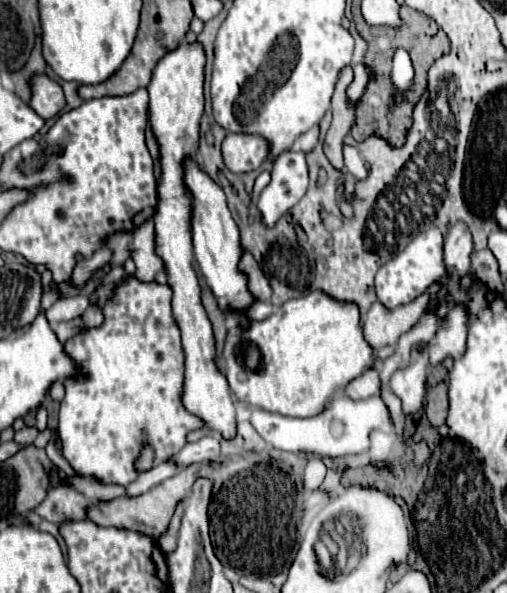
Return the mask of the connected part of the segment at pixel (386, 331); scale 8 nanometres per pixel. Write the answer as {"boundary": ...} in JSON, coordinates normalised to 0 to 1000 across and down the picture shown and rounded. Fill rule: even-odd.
{"boundary":[[[822,501],[819,508],[811,508],[811,514],[791,514],[787,521],[779,521],[779,528],[763,528],[763,521],[755,521],[755,514],[748,514],[744,508],[732,514],[720,535],[716,568],[736,592],[763,582],[783,582],[787,568],[826,541],[838,521],[842,501]]]}

